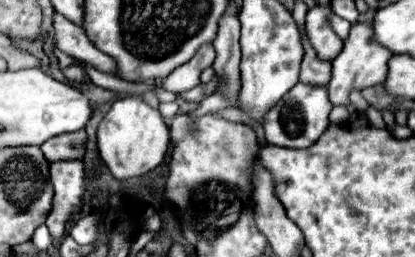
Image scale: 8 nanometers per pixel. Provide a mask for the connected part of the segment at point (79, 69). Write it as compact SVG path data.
M72 64L72 66L64 68L64 76L68 80L74 80L74 82L88 82L90 80L86 70L84 70L84 66L80 66L80 64Z

